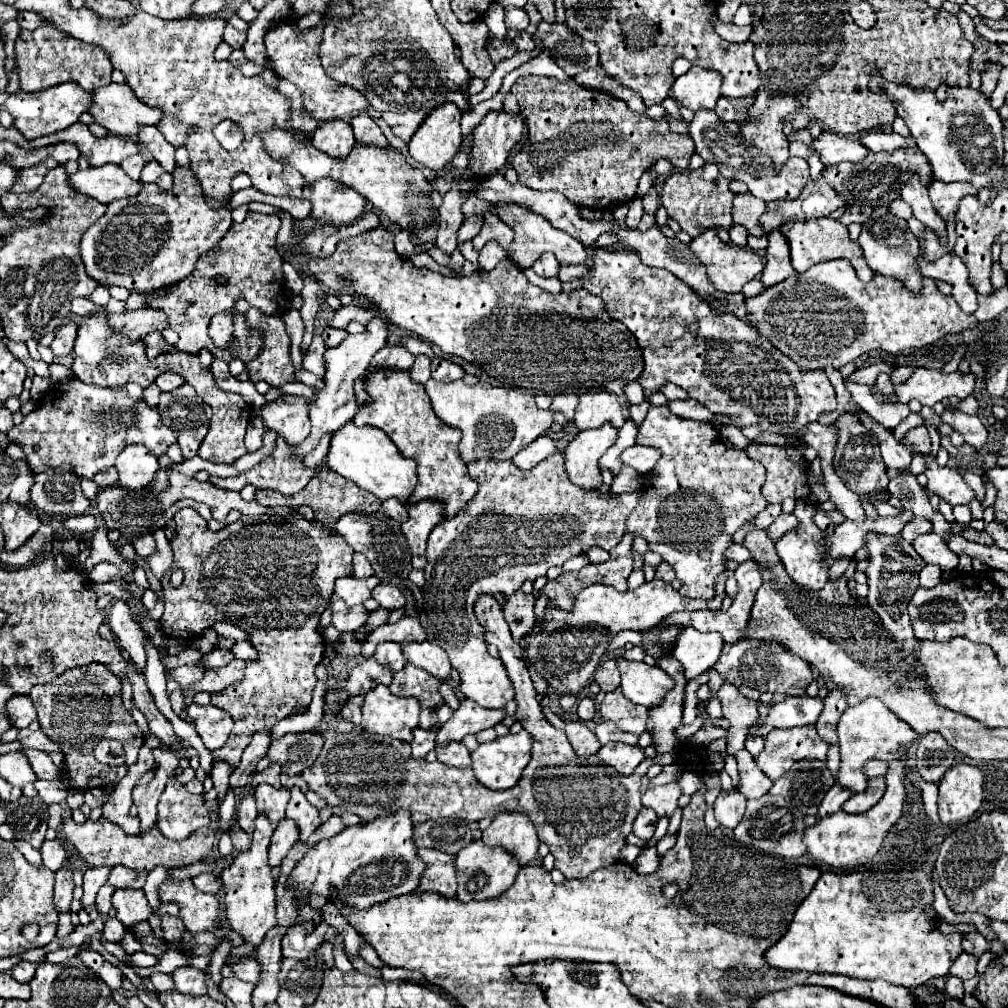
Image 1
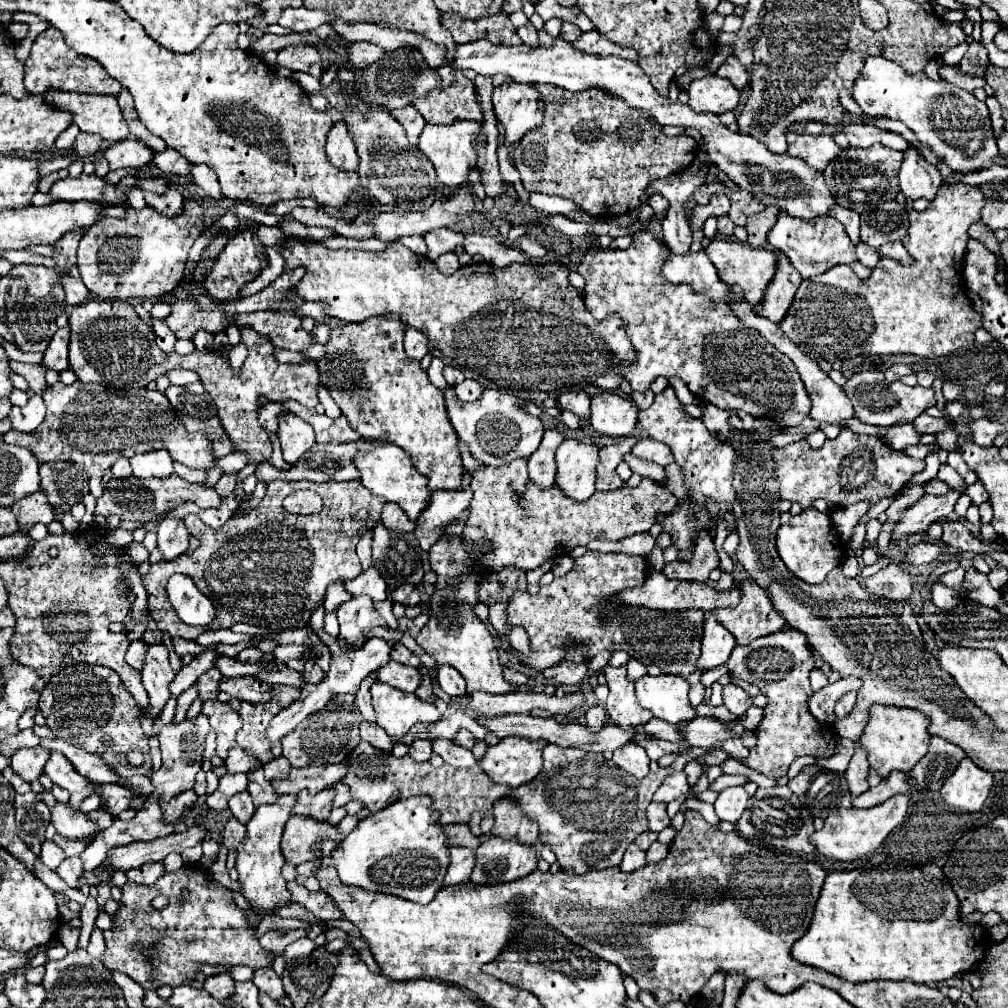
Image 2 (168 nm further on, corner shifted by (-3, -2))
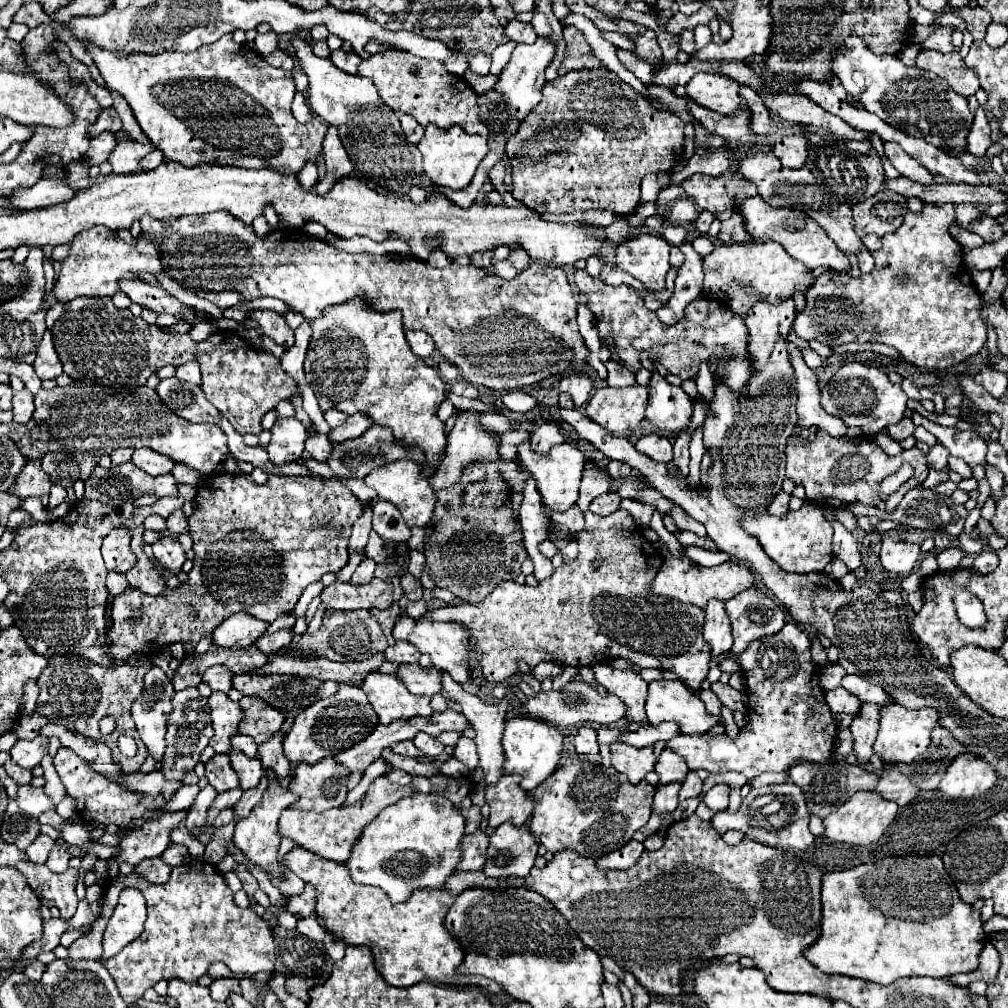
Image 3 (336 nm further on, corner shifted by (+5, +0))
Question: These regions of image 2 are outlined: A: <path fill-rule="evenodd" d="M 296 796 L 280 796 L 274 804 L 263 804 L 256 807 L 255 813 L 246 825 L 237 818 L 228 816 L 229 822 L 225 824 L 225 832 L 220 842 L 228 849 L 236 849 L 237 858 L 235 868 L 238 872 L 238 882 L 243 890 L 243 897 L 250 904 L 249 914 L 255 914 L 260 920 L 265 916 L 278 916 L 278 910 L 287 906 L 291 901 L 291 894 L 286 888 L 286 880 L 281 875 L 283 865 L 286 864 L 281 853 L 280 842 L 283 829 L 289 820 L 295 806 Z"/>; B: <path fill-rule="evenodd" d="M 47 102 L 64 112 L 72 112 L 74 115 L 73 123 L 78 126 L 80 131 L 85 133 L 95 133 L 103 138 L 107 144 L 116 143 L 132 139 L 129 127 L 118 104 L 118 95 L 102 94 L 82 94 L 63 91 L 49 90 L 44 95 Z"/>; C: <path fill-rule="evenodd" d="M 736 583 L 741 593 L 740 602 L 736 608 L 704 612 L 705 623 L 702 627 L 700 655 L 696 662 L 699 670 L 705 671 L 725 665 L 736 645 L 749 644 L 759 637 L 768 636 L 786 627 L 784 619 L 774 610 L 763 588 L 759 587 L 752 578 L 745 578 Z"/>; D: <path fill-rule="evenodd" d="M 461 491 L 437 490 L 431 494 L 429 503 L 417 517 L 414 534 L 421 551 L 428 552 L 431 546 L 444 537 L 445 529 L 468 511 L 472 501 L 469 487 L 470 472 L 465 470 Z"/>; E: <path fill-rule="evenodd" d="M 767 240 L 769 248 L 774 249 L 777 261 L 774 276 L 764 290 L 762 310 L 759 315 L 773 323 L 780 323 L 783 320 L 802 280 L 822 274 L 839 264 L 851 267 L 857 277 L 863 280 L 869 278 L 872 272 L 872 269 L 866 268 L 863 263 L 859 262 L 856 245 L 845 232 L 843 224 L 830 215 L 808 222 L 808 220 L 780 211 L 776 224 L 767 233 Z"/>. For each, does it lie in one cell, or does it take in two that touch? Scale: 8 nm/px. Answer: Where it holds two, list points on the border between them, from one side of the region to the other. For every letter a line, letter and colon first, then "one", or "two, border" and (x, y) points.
A: two, border (245, 825), (245, 836), (236, 849)
B: one
C: two, border (705, 620), (713, 616), (734, 637), (737, 644)
D: one
E: two, border (774, 250), (778, 249), (804, 278)

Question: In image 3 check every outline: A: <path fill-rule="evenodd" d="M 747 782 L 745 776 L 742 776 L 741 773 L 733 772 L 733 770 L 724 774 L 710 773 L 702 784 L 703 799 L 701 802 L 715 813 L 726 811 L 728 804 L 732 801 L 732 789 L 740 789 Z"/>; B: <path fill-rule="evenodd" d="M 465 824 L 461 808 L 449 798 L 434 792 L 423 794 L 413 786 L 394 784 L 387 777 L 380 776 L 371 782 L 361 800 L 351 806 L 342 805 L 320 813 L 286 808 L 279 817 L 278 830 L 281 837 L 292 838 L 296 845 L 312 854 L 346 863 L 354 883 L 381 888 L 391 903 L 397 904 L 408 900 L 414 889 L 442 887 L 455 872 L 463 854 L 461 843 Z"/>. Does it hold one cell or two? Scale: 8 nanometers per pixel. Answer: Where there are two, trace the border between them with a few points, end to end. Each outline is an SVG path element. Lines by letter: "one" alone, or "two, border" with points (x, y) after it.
A: two, border (732, 788), (724, 782), (718, 782), (703, 793)
B: two, border (417, 792), (387, 805), (363, 829), (352, 847), (346, 862)

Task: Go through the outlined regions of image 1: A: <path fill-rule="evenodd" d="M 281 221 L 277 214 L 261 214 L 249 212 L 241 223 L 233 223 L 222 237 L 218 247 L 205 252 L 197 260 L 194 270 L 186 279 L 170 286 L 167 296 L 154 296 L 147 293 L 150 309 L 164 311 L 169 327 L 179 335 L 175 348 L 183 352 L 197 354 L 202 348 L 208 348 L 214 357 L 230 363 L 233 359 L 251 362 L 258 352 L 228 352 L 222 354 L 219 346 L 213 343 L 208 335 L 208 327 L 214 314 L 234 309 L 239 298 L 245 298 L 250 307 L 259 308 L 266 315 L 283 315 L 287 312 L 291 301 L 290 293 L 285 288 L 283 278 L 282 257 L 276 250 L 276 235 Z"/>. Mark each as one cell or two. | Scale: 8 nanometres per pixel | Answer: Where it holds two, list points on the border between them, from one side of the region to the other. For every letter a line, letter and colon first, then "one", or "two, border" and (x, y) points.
A: one

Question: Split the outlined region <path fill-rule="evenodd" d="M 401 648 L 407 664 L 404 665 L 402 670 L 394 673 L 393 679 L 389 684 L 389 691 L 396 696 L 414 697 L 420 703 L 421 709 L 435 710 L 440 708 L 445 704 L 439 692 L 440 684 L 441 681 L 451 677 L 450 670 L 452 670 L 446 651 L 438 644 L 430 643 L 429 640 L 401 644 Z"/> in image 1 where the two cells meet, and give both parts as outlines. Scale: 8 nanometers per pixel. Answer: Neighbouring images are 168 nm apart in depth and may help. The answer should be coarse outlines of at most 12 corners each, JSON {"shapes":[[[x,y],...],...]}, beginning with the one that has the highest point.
{"shapes":[[[423,640],[401,644],[407,663],[439,681],[451,677],[449,656]],[[407,663],[394,673],[389,691],[414,697],[421,709],[445,704],[441,681]]]}

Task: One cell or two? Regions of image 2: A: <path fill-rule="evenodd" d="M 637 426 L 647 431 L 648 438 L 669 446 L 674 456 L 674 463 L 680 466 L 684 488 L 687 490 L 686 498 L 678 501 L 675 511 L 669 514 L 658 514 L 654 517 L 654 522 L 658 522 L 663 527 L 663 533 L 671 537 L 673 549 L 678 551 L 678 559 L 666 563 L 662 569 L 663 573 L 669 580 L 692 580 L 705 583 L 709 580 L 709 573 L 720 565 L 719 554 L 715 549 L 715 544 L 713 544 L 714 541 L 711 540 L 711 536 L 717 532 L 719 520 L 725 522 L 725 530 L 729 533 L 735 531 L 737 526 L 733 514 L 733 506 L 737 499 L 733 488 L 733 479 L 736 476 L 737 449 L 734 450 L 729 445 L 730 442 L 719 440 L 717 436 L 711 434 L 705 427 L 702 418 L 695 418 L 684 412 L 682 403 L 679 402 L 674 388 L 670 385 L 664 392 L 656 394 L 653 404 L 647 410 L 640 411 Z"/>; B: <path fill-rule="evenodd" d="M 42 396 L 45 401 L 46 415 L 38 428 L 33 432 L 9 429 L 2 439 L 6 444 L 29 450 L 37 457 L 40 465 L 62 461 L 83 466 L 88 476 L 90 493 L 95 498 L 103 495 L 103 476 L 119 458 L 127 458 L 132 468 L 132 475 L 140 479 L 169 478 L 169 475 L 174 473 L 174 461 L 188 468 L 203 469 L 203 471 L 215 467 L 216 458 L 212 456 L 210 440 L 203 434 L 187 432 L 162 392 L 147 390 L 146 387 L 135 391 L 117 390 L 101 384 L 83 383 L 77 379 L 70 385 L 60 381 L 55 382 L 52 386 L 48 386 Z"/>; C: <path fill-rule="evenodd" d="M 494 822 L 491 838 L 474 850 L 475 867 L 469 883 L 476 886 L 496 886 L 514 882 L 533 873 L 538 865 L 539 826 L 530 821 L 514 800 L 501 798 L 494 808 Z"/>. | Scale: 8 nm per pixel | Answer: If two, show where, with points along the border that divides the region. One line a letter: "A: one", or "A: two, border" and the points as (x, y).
A: two, border (710, 537), (703, 532), (697, 538), (690, 558), (688, 560), (678, 559)
B: two, border (127, 458), (135, 453), (162, 447), (173, 461)
C: two, border (493, 836), (513, 839), (525, 845), (536, 846)

